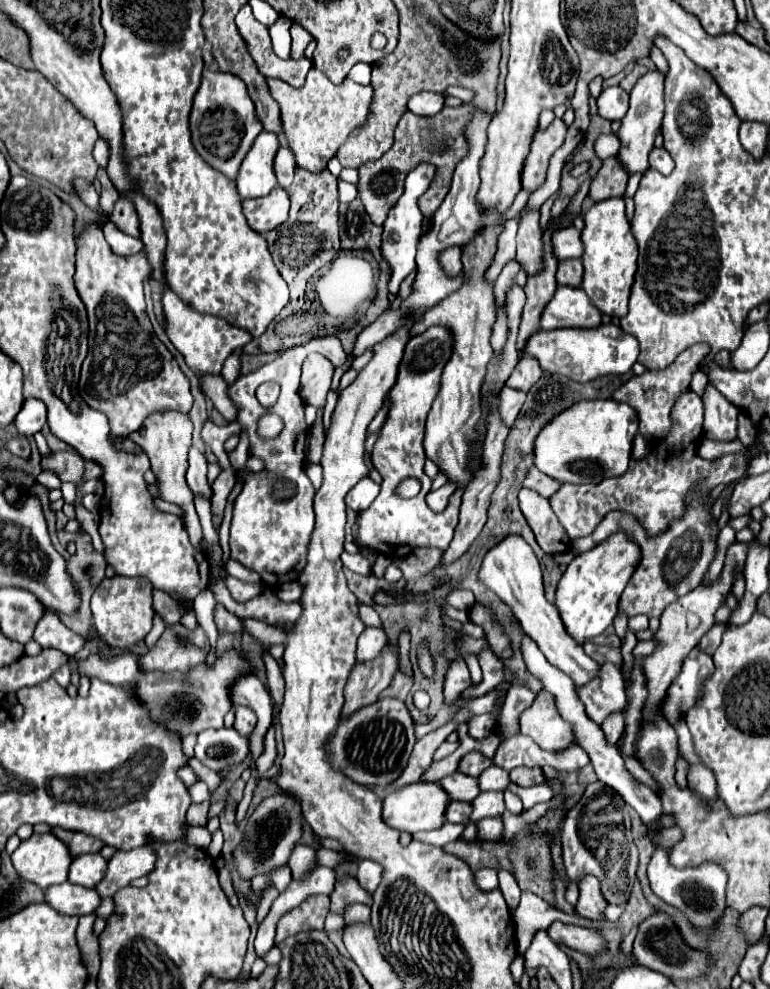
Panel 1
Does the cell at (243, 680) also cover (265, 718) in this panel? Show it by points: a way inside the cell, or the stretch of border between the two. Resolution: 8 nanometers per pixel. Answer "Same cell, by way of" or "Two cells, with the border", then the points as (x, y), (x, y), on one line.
Same cell, by way of (252, 699)

